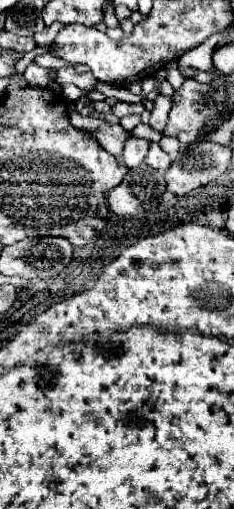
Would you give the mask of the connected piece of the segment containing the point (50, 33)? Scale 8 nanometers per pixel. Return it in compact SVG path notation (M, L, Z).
M54 22L52 26L46 26L42 32L38 32L38 34L34 36L36 44L38 44L38 46L42 46L42 48L50 46L50 44L52 44L52 40L56 38L56 34L58 34L63 27L64 26L59 22Z

